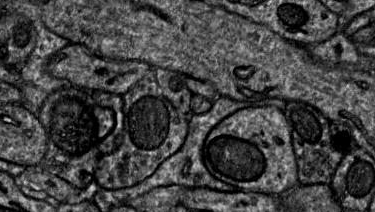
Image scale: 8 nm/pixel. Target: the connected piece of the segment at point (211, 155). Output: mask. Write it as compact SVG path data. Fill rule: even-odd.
M275 106L248 107L223 119L208 134L202 157L211 175L239 190L281 195L299 185L290 127L283 111Z

